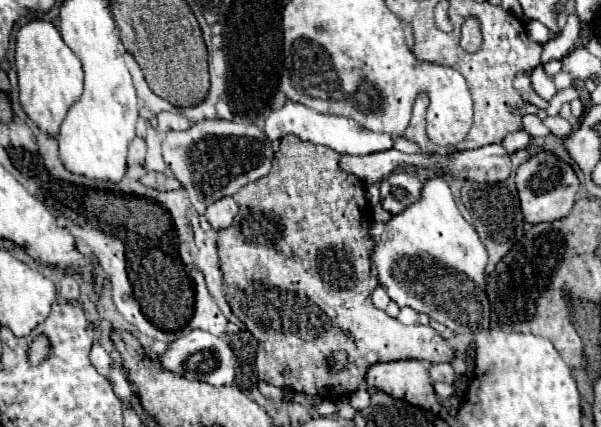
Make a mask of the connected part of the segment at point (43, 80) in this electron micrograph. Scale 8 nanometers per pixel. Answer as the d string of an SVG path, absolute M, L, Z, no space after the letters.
M34 19L20 27L16 35L16 71L20 81L20 105L24 113L46 135L56 137L60 125L82 95L82 65L70 47L62 41L60 31L44 19Z

